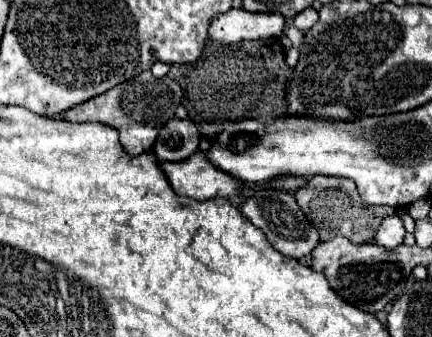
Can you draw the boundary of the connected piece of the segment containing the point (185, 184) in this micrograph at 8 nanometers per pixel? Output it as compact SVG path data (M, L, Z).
M203 152L181 162L161 162L161 168L179 196L209 200L215 196L233 198L243 192L243 182L217 168Z

